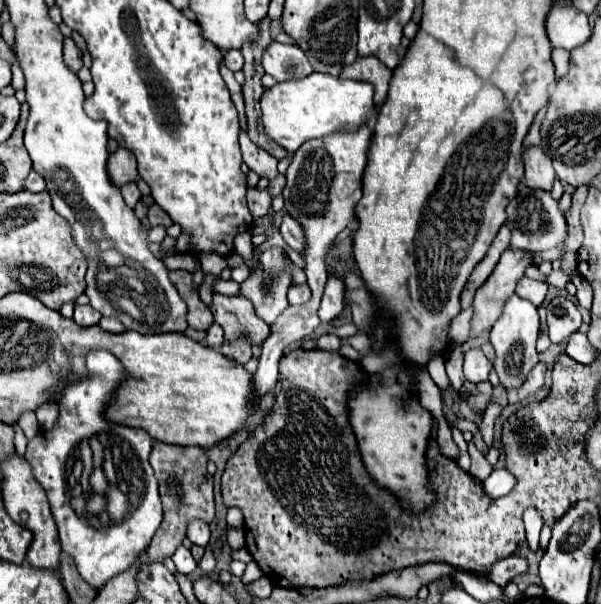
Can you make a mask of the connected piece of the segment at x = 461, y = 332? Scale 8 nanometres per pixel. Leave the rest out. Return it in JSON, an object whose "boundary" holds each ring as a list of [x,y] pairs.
{"boundary":[[[467,308],[467,310],[463,310],[463,312],[451,322],[449,336],[451,336],[451,340],[453,340],[455,344],[463,344],[463,342],[469,338],[471,318],[473,318],[473,308]]]}

